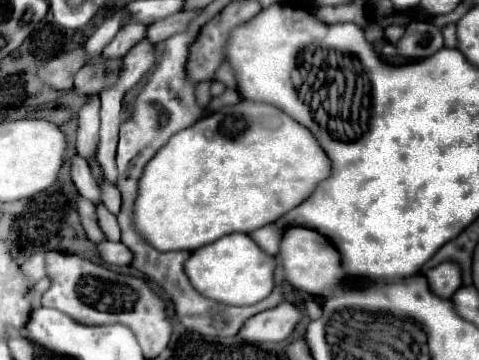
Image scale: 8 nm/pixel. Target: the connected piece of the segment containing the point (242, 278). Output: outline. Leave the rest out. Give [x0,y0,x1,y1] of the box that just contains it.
[185,232,275,306]

